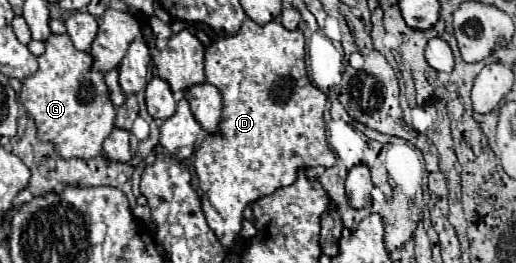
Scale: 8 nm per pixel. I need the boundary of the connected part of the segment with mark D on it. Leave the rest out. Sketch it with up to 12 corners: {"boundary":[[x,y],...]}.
{"boundary":[[245,19],[205,51],[195,151],[221,245],[243,209],[333,167],[305,37]]}

